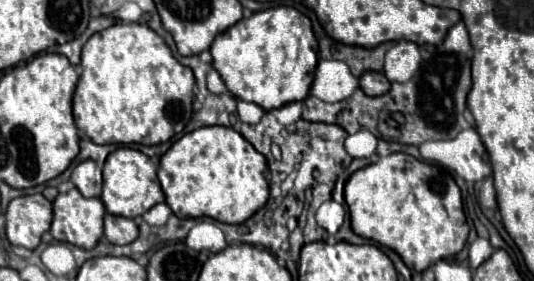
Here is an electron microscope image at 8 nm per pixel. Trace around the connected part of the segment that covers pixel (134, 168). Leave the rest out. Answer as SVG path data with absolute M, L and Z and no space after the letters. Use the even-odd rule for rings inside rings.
M118 147L116 151L112 151L104 163L102 173L104 173L104 185L102 185L100 199L104 201L108 213L112 213L112 215L136 219L136 217L144 215L150 207L164 201L164 191L156 177L156 165L152 163L152 159L148 155L144 155L138 149Z

